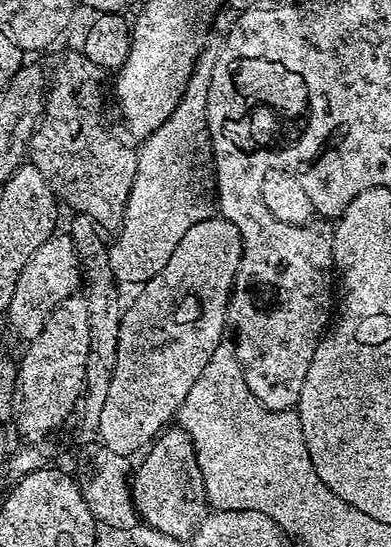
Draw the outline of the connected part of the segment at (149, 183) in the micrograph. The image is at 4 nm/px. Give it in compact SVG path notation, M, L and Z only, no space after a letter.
M197 65L184 95L173 112L160 127L143 139L136 156L136 175L128 203L124 209L124 221L115 231L116 243L113 241L108 247L110 268L121 279L145 277L144 262L162 264L170 260L174 248L178 248L178 240L201 217L200 205L204 197L210 194L210 187L214 182L214 174L210 169L210 143L208 140L208 75L209 67Z

